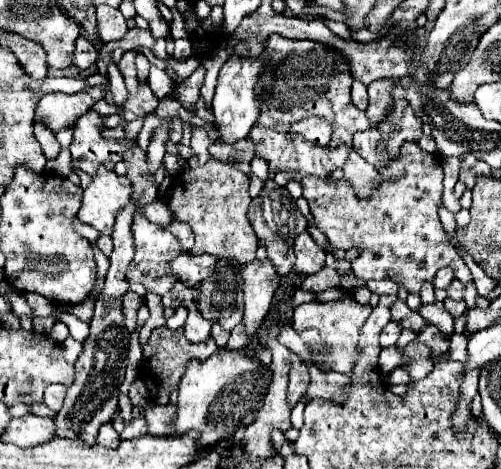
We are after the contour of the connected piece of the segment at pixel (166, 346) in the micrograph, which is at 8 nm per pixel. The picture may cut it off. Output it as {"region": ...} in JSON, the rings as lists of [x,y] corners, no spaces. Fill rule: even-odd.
{"region":[[[166,326],[154,328],[152,334],[150,334],[150,340],[144,348],[144,362],[142,362],[142,368],[140,368],[140,378],[144,380],[144,384],[152,392],[150,402],[168,404],[170,390],[178,388],[180,378],[186,372],[186,364],[192,362],[194,358],[210,358],[216,350],[218,350],[218,346],[212,338],[206,340],[206,342],[200,342],[200,344],[188,342],[188,338],[184,336],[184,328],[178,328],[178,330],[170,330]]]}

